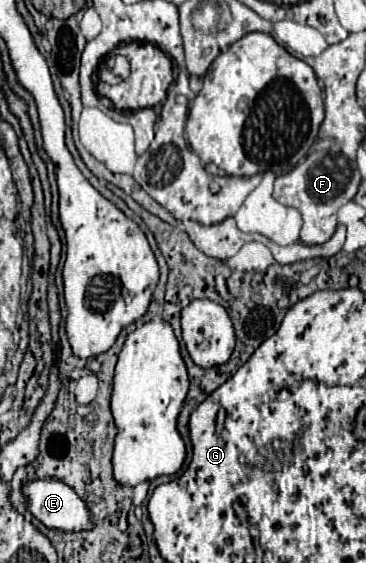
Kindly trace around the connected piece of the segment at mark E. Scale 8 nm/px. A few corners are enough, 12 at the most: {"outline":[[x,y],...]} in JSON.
{"outline":[[56,477],[22,483],[26,509],[48,529],[96,527],[84,499]]}

